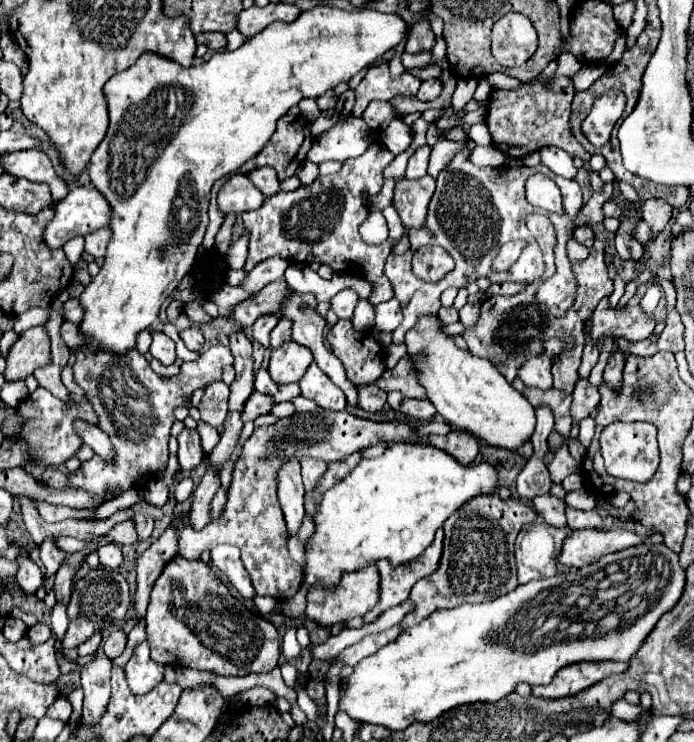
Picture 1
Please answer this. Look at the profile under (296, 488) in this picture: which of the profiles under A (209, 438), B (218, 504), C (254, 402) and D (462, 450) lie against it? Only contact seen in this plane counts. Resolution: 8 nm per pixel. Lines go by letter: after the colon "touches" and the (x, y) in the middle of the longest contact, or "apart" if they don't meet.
A: apart
B: apart
C: apart
D: apart

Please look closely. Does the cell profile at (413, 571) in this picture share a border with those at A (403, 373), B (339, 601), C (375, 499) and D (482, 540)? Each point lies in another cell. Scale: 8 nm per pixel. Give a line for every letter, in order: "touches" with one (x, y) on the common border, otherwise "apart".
A: apart
B: touches (380, 590)
C: touches (409, 559)
D: touches (436, 566)

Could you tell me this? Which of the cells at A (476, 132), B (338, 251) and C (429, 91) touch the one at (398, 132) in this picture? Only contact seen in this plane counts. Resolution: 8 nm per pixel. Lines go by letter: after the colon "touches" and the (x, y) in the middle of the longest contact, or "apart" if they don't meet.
A: apart
B: touches (386, 146)
C: apart

